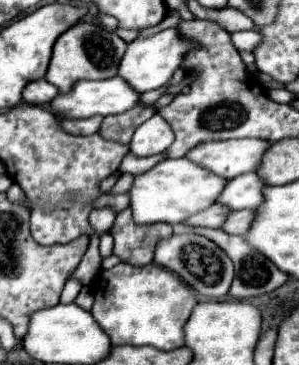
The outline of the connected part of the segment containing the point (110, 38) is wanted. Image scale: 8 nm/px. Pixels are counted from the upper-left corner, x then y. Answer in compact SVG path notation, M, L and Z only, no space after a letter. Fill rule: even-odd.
M78 21L68 31L64 31L52 49L50 67L46 71L46 79L58 87L60 93L70 91L72 83L78 79L108 79L116 75L118 63L126 51L126 43L114 33L106 31L100 25Z

